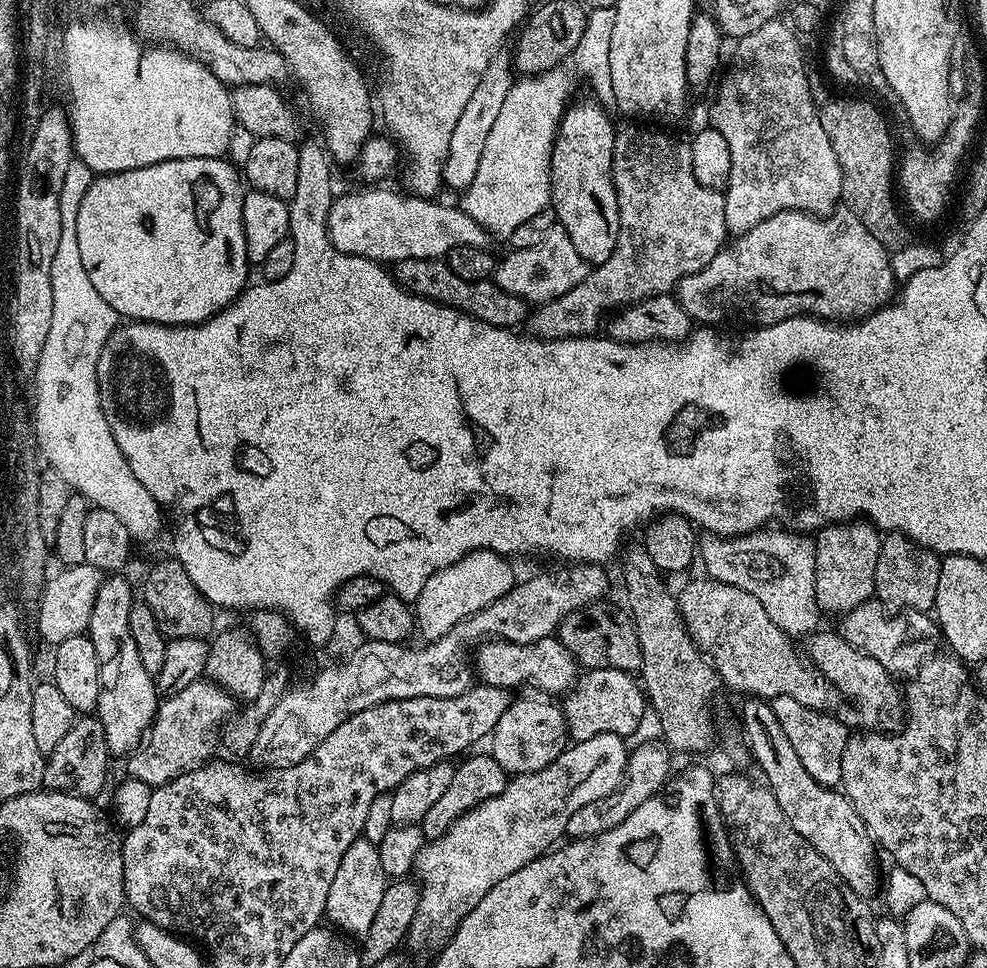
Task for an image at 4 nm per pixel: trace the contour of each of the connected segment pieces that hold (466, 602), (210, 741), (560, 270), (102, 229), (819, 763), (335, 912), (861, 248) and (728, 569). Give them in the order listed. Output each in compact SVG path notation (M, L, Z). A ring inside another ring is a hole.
M470 552L458 562L440 568L422 586L422 594L414 602L419 635L440 640L451 628L459 629L468 617L501 599L518 583L518 576L508 569L509 561L498 552Z
M201 678L177 687L169 696L172 697L165 704L163 701L159 705L156 718L140 747L126 760L127 775L133 780L141 780L151 786L170 782L183 772L189 772L191 768L199 768L201 764L213 759L212 747L215 746L216 740L218 744L216 727L233 715L234 697L208 678Z
M557 226L538 246L529 248L518 248L509 251L509 256L505 260L501 259L496 265L494 273L494 283L502 290L514 294L539 306L549 300L556 300L562 294L574 290L578 282L582 282L588 277L590 265L574 250L574 242L564 233L564 229Z
M211 156L163 160L150 166L131 168L125 172L100 174L93 180L96 181L85 190L84 196L79 197L80 209L75 212L78 251L82 254L82 266L86 266L86 274L90 274L90 282L94 282L94 290L98 290L98 294L102 294L105 302L121 317L128 316L124 318L154 324L201 324L208 317L216 315L220 309L227 308L244 291L249 283L248 264L250 265L248 243L242 222L242 206L246 192L245 189L240 189L241 173L227 159Z
M774 696L770 703L778 726L782 726L786 738L790 738L790 746L794 746L794 754L798 754L802 766L806 766L806 774L822 786L836 788L842 778L842 750L846 750L850 729L842 721L835 720L831 711L807 708L802 702L794 702L792 696Z
M361 836L343 854L342 863L338 866L338 873L335 874L327 895L325 917L339 931L363 936L368 932L370 923L378 912L379 903L382 902L382 894L387 885L388 877L382 868L377 845Z
M833 211L831 214L813 214L810 212L779 212L770 218L766 218L762 222L758 222L758 226L754 226L749 232L739 233L736 245L725 246L721 248L709 264L702 266L702 270L698 270L694 274L690 274L686 278L682 278L678 285L678 299L680 305L688 311L689 317L693 321L699 322L704 326L720 326L724 319L728 320L745 320L746 323L752 324L748 326L763 326L765 324L777 324L783 320L789 320L791 316L815 316L823 318L829 322L852 322L857 318L863 318L873 312L880 311L893 299L894 293L898 288L898 280L896 284L897 273L894 271L890 259L889 249L884 247L874 233L871 232L856 215L855 211L848 212Z
M772 526L756 529L736 537L716 536L703 531L697 537L697 555L702 560L709 579L726 582L740 590L753 594L765 607L770 620L790 636L795 634L811 635L817 629L820 611L816 604L816 543L805 533L796 530L772 529Z

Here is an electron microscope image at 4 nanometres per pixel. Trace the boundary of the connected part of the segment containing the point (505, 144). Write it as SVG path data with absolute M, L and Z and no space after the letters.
M548 68L545 72L525 75L513 83L506 94L506 102L502 102L502 111L490 129L490 138L486 138L486 150L482 150L478 174L474 174L474 182L463 189L465 214L493 237L511 237L520 223L527 222L533 214L538 214L538 210L549 207L552 148L556 145L560 120L573 99L572 76L565 68Z

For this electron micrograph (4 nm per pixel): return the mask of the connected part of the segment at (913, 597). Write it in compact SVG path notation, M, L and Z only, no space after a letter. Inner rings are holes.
M885 535L878 554L878 570L874 570L875 595L881 604L896 610L931 613L936 607L940 561L931 548L924 548L906 535Z

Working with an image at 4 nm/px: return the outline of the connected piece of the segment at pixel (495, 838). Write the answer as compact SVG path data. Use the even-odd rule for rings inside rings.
M613 732L594 734L594 738L569 743L564 752L550 762L550 766L531 772L529 776L512 776L502 794L482 802L453 822L446 834L425 843L414 869L420 900L406 937L407 943L412 943L416 948L433 949L443 945L467 912L478 906L478 902L482 902L482 898L486 898L488 891L498 886L502 878L510 878L510 874L522 870L522 866L549 851L557 843L555 840L565 835L566 822L570 822L574 813L582 810L582 806L610 794L623 780L630 751L629 745L624 744L627 744L625 737L615 736Z

